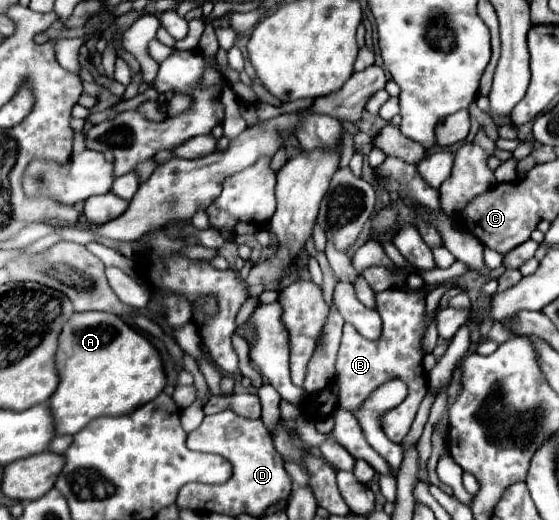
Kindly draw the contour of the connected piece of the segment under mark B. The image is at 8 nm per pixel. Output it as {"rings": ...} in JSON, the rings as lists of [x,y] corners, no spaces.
{"rings":[[[385,290],[375,294],[375,306],[383,320],[383,330],[377,340],[363,338],[353,326],[345,324],[343,328],[343,340],[341,340],[341,352],[339,352],[339,370],[337,370],[337,382],[339,382],[339,394],[341,394],[341,408],[355,410],[377,386],[391,378],[401,378],[409,386],[409,394],[395,410],[383,416],[383,430],[387,438],[395,444],[399,444],[419,410],[421,400],[427,394],[427,376],[421,366],[421,360],[425,356],[423,348],[423,336],[433,322],[433,314],[425,312],[425,290],[413,292],[413,290]]]}

